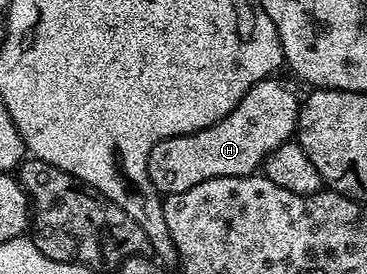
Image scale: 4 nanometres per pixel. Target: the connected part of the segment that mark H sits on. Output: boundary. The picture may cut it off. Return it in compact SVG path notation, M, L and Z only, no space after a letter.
M278 78L256 82L240 98L240 102L220 122L192 134L173 136L156 142L148 154L148 174L159 193L192 190L208 178L253 176L261 169L272 150L287 143L298 127L300 96Z

